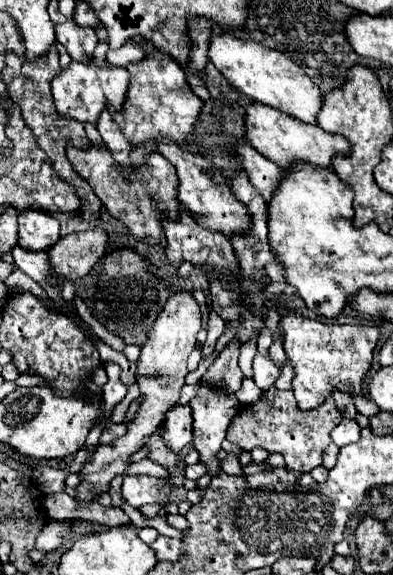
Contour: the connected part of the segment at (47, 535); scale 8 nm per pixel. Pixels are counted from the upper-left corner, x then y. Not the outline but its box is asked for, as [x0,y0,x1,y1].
[37,523,65,553]

